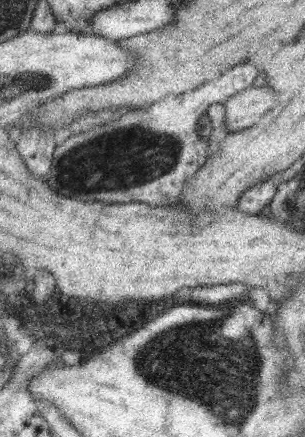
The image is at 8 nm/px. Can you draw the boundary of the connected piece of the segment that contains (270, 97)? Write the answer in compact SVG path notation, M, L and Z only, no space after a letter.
M254 87L243 89L228 97L224 106L224 128L229 132L247 129L258 123L258 119L274 105L276 95L270 87Z

